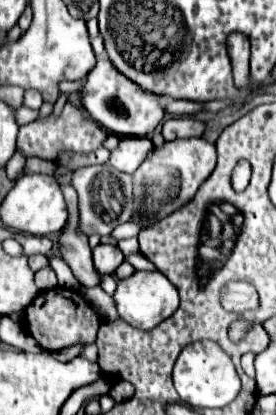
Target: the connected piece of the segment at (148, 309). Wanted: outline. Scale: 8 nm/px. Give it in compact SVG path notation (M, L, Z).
M135 272L133 276L119 280L115 290L115 304L119 316L139 330L151 330L179 308L179 294L175 286L161 272Z

